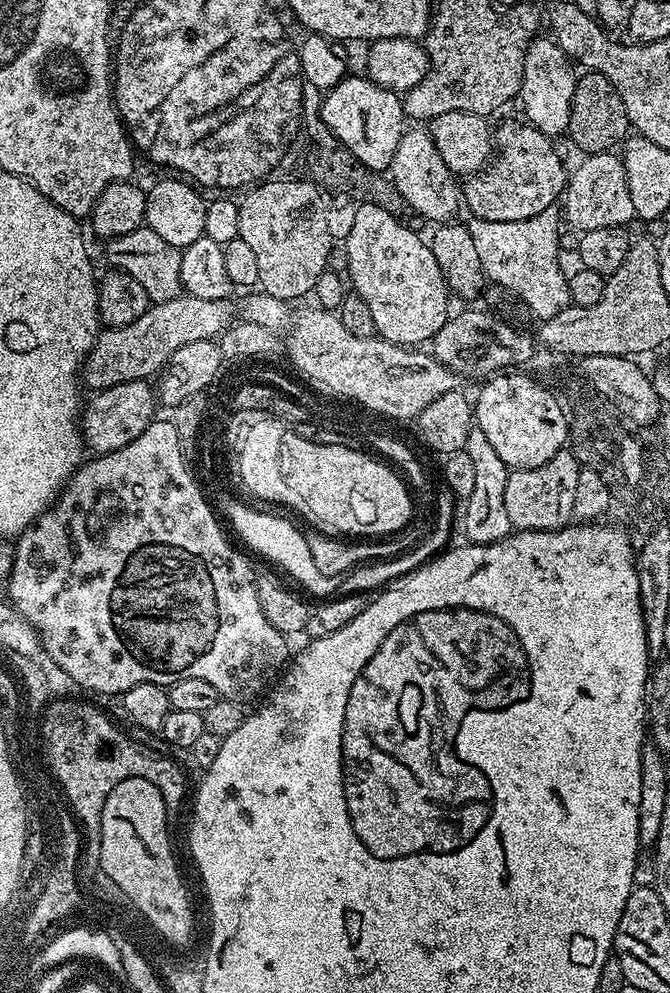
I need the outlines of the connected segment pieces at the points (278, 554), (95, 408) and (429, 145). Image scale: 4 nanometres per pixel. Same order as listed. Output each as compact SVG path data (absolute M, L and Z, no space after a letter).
M250 506L244 516L240 517L234 532L240 535L258 555L265 556L272 564L277 564L281 568L279 569L281 573L289 572L301 584L299 587L305 593L313 592L314 595L320 596L316 598L328 598L337 591L335 590L338 584L337 577L319 572L318 562L314 562L310 540L307 540L290 521L283 520L280 516L271 516L268 512L255 512L255 507Z
M135 380L134 382L119 383L97 391L95 396L83 409L80 425L81 436L85 445L97 455L104 455L129 445L134 438L152 423L156 413L154 408L158 406L155 389L149 381Z
M409 127L398 142L398 150L392 159L390 179L417 217L436 220L437 225L446 224L455 221L456 211L462 208L462 188L446 162L442 162L442 154L438 154L434 146L431 131L424 129L423 132L420 128L423 127Z

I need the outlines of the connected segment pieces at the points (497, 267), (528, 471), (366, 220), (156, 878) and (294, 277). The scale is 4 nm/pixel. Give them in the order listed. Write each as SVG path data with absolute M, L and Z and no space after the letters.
M557 203L551 204L533 218L520 219L518 222L487 222L486 219L473 217L467 223L470 236L474 240L474 247L477 249L478 260L482 263L485 279L489 283L494 282L510 290L509 293L534 310L541 321L549 320L554 314L569 307L571 303L568 276L566 272L563 272L559 258L560 224L562 228L562 210Z
M562 450L542 466L509 471L506 478L506 514L510 514L513 529L521 532L557 532L569 527L573 519L574 493L578 490L578 474L582 465L570 450Z
M360 204L352 216L352 225L348 228L348 274L347 279L354 289L355 295L370 306L370 314L374 317L374 326L379 339L388 340L391 344L405 346L420 346L423 342L431 341L438 330L448 320L450 309L448 300L450 293L448 285L442 278L442 270L438 262L434 262L431 247L415 231L415 227L403 224L399 216L386 214L382 206Z
M126 778L110 790L106 806L102 806L104 827L105 872L115 885L119 885L126 897L132 900L137 910L145 917L156 932L157 937L170 942L189 942L192 937L192 904L188 901L188 888L180 881L180 868L176 865L176 856L172 853L172 840L168 837L170 823L166 806L163 805L158 788L144 778Z
M307 178L276 179L257 183L249 191L253 192L239 201L238 239L254 250L259 287L274 298L295 302L299 296L314 293L319 276L329 271L332 232L328 229L326 196L321 189Z

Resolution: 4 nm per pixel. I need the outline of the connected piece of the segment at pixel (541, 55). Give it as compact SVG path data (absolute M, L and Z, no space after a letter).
M537 38L528 45L522 82L520 83L519 103L524 103L523 119L549 138L567 133L570 122L570 102L574 94L574 86L578 79L578 72L573 61L556 45L551 38Z

